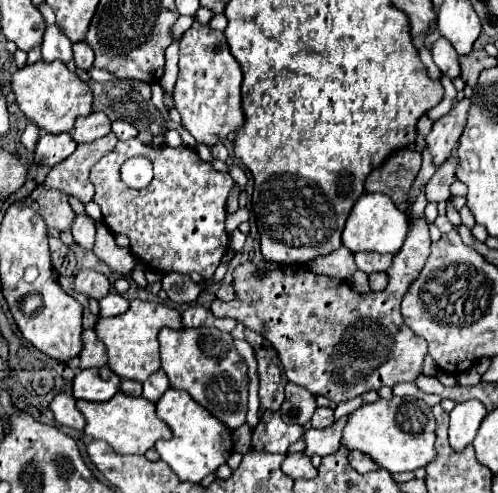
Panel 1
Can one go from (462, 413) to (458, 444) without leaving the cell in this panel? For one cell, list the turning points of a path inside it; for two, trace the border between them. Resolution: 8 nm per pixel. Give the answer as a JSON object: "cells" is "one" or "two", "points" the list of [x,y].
{"cells":"one","points":[[460,429]]}

